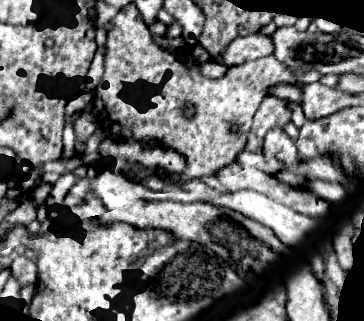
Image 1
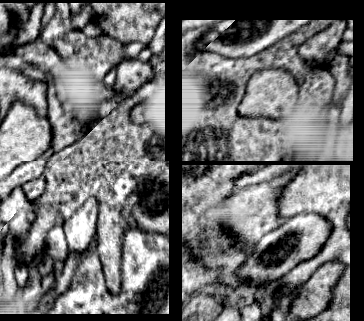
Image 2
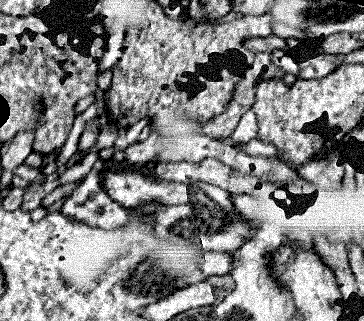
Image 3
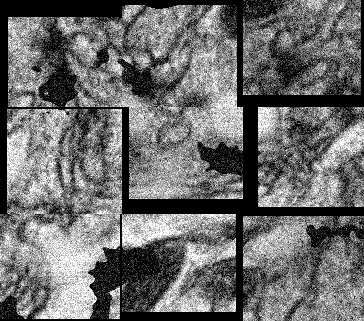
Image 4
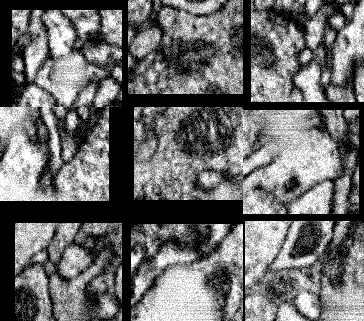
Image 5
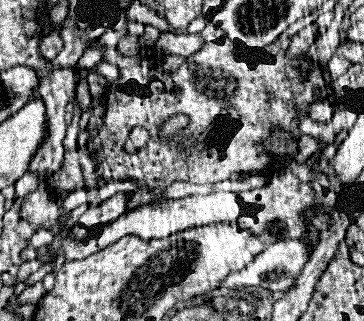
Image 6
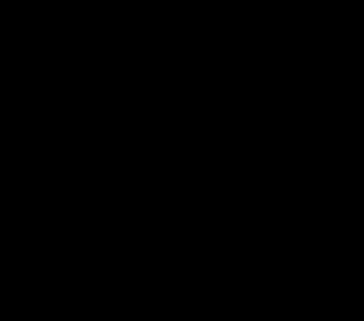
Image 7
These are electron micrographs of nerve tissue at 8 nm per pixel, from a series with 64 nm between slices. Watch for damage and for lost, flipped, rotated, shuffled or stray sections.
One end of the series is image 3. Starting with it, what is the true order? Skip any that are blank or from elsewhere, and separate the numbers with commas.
3, 1, 4, 6, 5, 2

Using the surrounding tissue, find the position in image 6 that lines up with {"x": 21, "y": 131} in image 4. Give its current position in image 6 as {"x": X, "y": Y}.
{"x": 25, "y": 115}

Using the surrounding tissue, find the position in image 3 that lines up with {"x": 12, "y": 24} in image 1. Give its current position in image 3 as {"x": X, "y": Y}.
{"x": 21, "y": 22}

